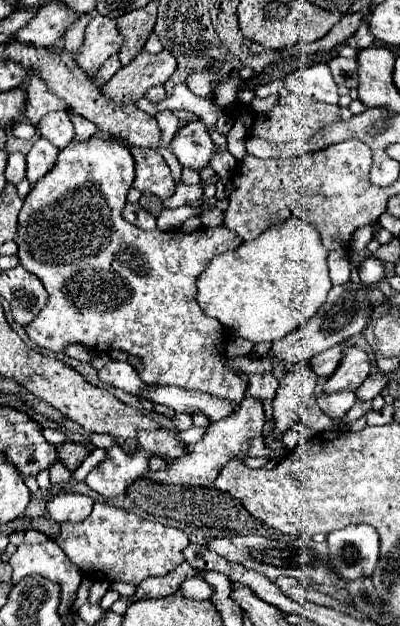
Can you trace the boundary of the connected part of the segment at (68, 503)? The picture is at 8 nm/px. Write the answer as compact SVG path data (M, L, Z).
M58 494L46 504L46 510L56 522L78 522L92 512L92 504L94 500L84 494Z

